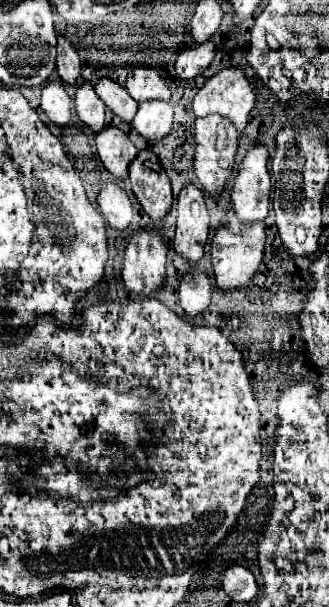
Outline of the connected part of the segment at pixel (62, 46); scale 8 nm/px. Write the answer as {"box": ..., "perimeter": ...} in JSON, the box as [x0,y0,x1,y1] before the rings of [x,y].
{"box":[56,34,80,84],"perimeter":[[[58,34],[58,56],[56,56],[56,72],[60,74],[60,78],[68,84],[76,84],[78,76],[80,76],[80,56],[76,46],[64,38],[62,34]]]}

